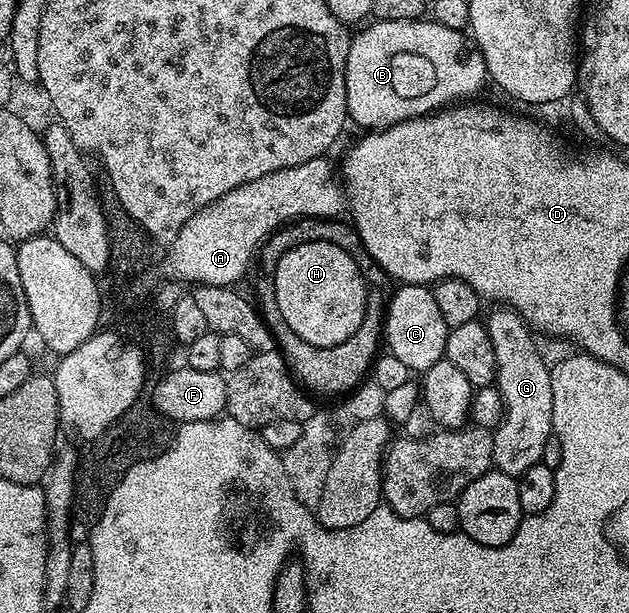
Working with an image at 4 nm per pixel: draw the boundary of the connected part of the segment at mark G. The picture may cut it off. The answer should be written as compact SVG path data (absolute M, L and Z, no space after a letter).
M496 306L486 316L490 346L494 346L496 378L494 386L502 394L504 416L492 432L494 454L492 462L495 471L519 478L530 466L541 463L546 440L554 435L554 393L550 391L552 369L549 361L540 357L532 341L533 329L518 312L507 306Z

